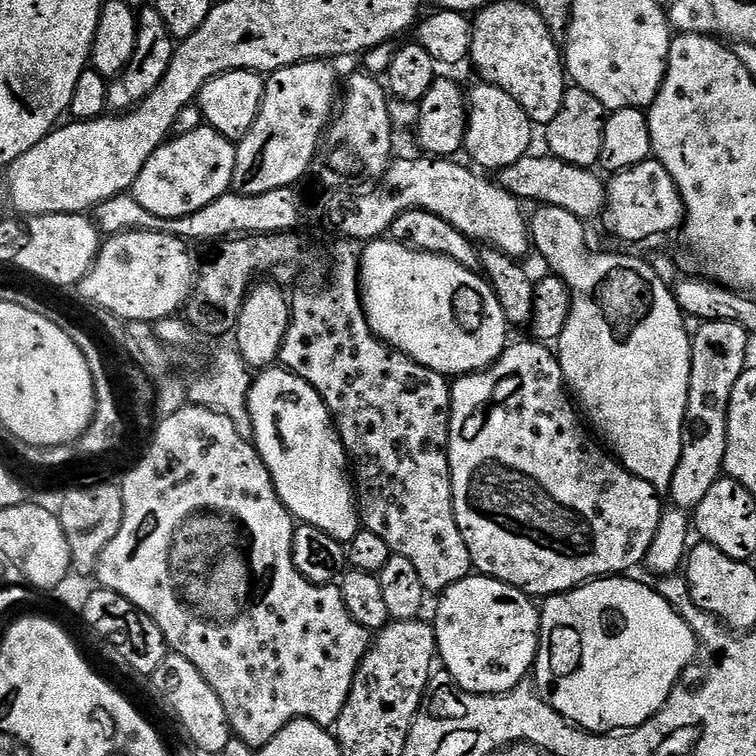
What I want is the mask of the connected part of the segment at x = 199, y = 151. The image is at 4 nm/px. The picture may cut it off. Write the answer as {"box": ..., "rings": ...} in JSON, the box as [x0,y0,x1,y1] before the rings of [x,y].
{"box":[130,126,236,220],"rings":[[[202,126],[190,134],[173,135],[142,166],[142,174],[133,182],[130,192],[150,214],[163,220],[182,218],[202,210],[210,202],[223,196],[232,187],[236,165],[236,144],[221,132]]]}

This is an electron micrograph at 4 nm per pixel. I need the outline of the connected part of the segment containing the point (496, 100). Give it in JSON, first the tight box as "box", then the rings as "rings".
{"box":[463,82,534,170],"rings":[[[476,82],[472,89],[470,87],[467,89],[466,95],[469,106],[468,129],[463,151],[468,152],[469,158],[467,159],[477,169],[499,170],[506,166],[514,166],[514,162],[529,155],[531,148],[528,147],[532,144],[534,125],[526,114],[526,110],[522,110],[522,106],[518,106],[518,102],[514,102],[514,98],[506,94],[506,90],[493,84]]]}

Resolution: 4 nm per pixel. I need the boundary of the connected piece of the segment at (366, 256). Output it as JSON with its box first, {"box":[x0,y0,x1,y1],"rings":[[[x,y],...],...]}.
{"box":[360,238,510,378],"rings":[[[377,238],[365,243],[360,252],[360,286],[364,313],[368,319],[368,325],[372,328],[372,333],[391,348],[396,348],[399,352],[405,352],[414,362],[418,362],[435,372],[440,372],[449,378],[459,378],[468,375],[470,372],[484,371],[502,355],[510,343],[510,337],[508,337],[510,325],[508,319],[502,314],[502,306],[498,302],[491,284],[479,271],[462,266],[445,256],[436,256],[432,252],[417,252],[415,248],[410,248],[406,244],[397,244],[391,238]]]}

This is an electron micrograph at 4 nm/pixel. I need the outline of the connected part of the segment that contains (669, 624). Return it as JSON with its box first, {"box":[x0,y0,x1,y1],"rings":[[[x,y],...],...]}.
{"box":[534,575,698,734],"rings":[[[627,575],[605,576],[599,580],[589,580],[588,583],[573,588],[570,592],[559,592],[556,596],[547,597],[540,608],[540,649],[536,652],[534,665],[534,687],[547,704],[555,712],[564,715],[570,724],[577,725],[585,732],[597,734],[620,734],[625,730],[640,728],[651,716],[663,708],[664,703],[672,696],[672,692],[681,683],[680,675],[692,664],[692,659],[698,655],[698,645],[690,626],[677,612],[674,605],[666,600],[651,584],[643,584],[640,580],[628,580]]]}

